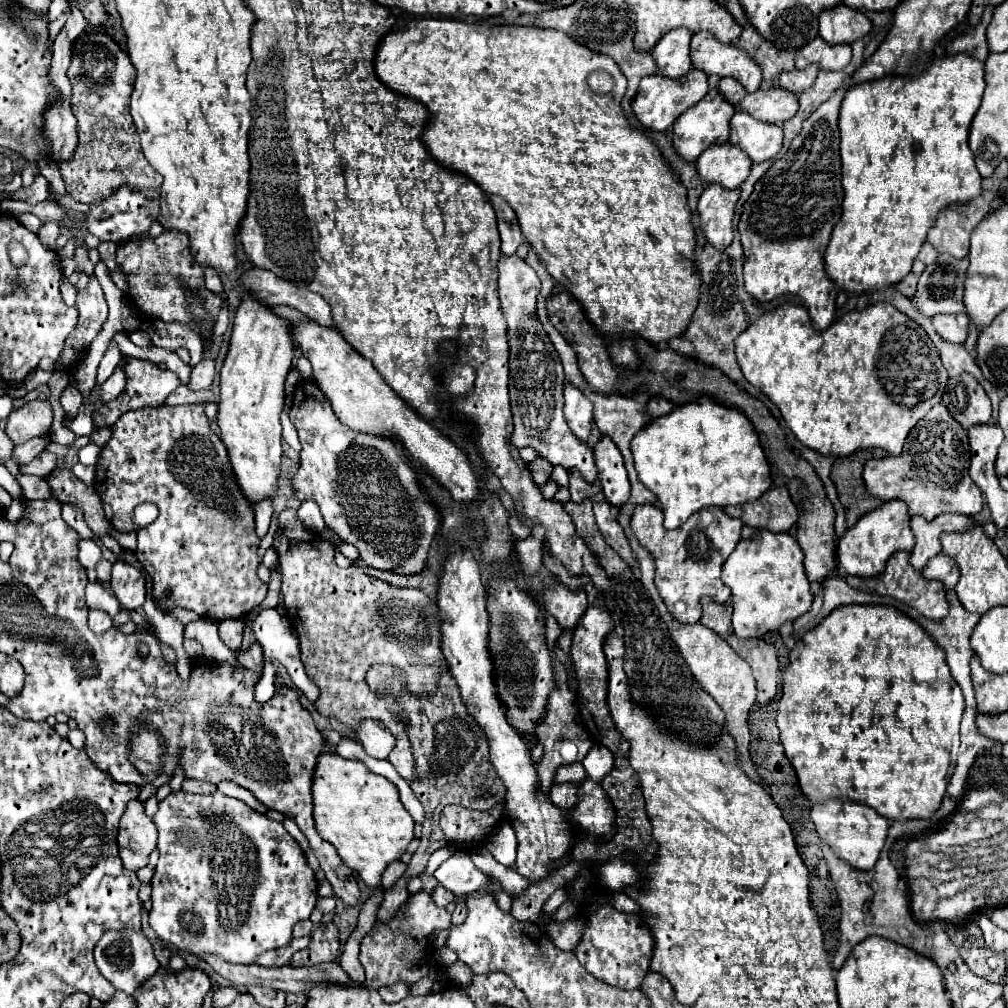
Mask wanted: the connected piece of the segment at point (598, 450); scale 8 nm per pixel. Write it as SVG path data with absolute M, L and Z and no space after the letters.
M601 435L593 447L593 453L603 495L611 505L623 505L629 499L629 479L619 449L613 445L611 437Z

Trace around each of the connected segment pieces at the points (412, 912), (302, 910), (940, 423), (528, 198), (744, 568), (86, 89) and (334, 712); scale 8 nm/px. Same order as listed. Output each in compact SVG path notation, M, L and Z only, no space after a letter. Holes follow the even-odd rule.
M425 891L411 895L403 903L393 921L375 923L373 929L361 941L359 961L365 969L367 987L379 989L399 981L415 983L421 977L435 977L439 969L435 963L433 949L429 945L429 935L435 929L449 929L449 925L451 925L451 913L443 907L437 907Z
M181 789L181 791L169 793L163 801L159 801L159 809L157 809L155 817L153 817L153 823L157 825L157 831L159 831L157 849L159 849L161 857L159 857L159 863L155 867L155 875L151 879L151 885L153 885L151 903L153 903L153 907L149 911L149 925L157 933L157 937L161 941L165 941L167 945L177 947L177 949L187 951L187 953L197 955L197 957L201 957L205 953L213 953L213 955L219 955L221 959L225 959L229 963L235 963L235 965L251 965L265 951L289 945L291 943L293 925L297 921L309 919L311 911L315 909L315 903L317 903L317 881L315 881L315 875L313 875L311 867L307 865L307 859L305 859L299 843L285 831L283 823L267 819L263 813L253 811L247 803L243 803L239 799L233 799L233 797L227 797L227 795L219 793L219 791L215 791L211 795L191 795L191 793ZM191 799L193 799L193 803L197 807L201 807L199 815L191 815Z
M935 405L909 433L899 457L871 459L863 469L865 487L881 501L901 499L909 515L921 515L927 521L943 513L971 517L983 507L983 493L969 477L969 443L967 431L949 417L943 405Z
M429 17L429 19L415 19L405 29L391 31L383 37L383 41L377 45L377 53L375 53L375 73L385 87L389 87L391 91L397 91L405 97L417 99L419 103L423 103L429 109L431 119L427 121L421 139L423 139L423 145L427 147L427 151L431 151L431 157L439 165L473 179L473 183L477 183L483 193L501 195L513 207L513 211L517 213L525 241L543 259L551 277L557 283L561 283L573 297L577 297L577 301L581 301L581 305L587 313L587 319L593 321L595 327L607 337L609 347L611 347L611 357L615 363L627 365L631 369L635 369L639 365L639 357L633 349L633 341L629 341L635 335L645 337L649 343L657 343L663 339L679 337L687 329L691 315L697 307L699 287L701 287L701 275L697 273L697 269L693 265L695 231L691 227L691 211L687 207L687 191L673 177L673 171L661 157L655 143L627 123L627 119L621 111L621 99L625 95L627 81L611 57L605 57L605 55L585 49L583 45L579 45L571 37L567 37L567 33L557 31L557 29L541 29L541 27L527 27L527 25L487 27L483 23L467 23L467 21L457 21L457 19L431 19ZM595 71L607 71L613 77L611 93L597 95L589 87L587 77Z
M757 531L751 539L741 539L727 557L721 579L731 589L733 629L739 637L761 637L787 621L807 613L813 603L809 581L803 569L803 549L789 533Z
M85 33L75 39L71 47L71 65L67 77L73 87L73 115L77 117L79 143L69 161L57 161L57 167L63 175L65 189L69 195L81 203L101 203L113 195L121 185L131 185L137 189L157 189L163 183L163 177L145 161L141 153L137 131L133 129L133 119L129 115L129 95L133 91L133 65L129 55L105 33Z
M287 509L279 514L279 527L273 539L273 547L277 551L277 561L283 577L283 603L289 615L289 623L299 637L301 661L305 665L307 677L319 687L319 699L313 703L317 713L341 721L345 727L353 729L363 717L371 717L381 721L395 737L397 743L389 753L389 761L397 769L407 783L415 781L415 759L413 747L407 739L407 733L399 725L399 715L403 713L401 705L395 705L387 699L377 699L369 685L365 683L365 673L373 663L387 663L405 673L411 693L419 699L427 699L439 689L439 679L449 671L447 661L441 651L441 619L437 603L433 603L421 589L411 587L395 587L367 573L367 565L361 561L353 561L347 569L341 569L335 563L335 549L331 543L323 541L319 535L311 533L297 517L297 511Z

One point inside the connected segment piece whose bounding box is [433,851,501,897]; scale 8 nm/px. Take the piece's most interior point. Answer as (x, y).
(458, 874)

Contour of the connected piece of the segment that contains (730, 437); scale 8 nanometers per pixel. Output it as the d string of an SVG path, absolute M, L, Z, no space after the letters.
M701 397L695 403L679 405L669 415L653 419L633 437L631 451L635 457L639 481L657 495L665 515L665 529L681 527L693 513L703 507L729 507L755 501L771 487L771 471L753 425L743 413L723 407L711 397Z

